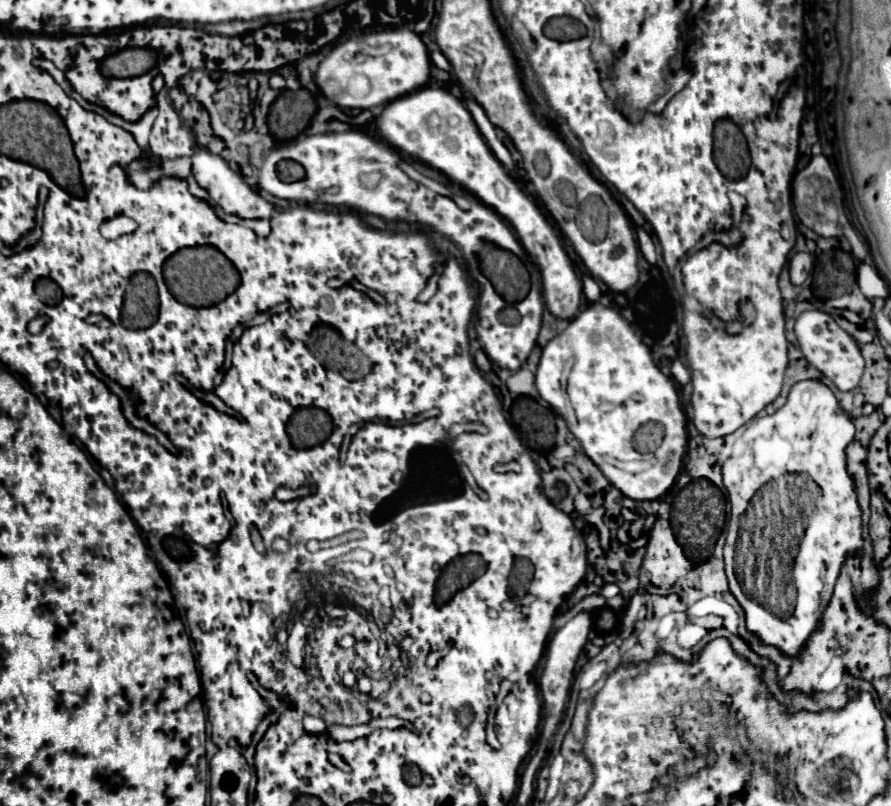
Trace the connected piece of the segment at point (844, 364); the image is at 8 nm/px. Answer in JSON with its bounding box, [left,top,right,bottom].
[794,310,864,390]

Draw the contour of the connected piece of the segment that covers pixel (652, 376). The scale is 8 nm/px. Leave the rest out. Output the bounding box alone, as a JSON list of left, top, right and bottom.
[536,302,688,500]

